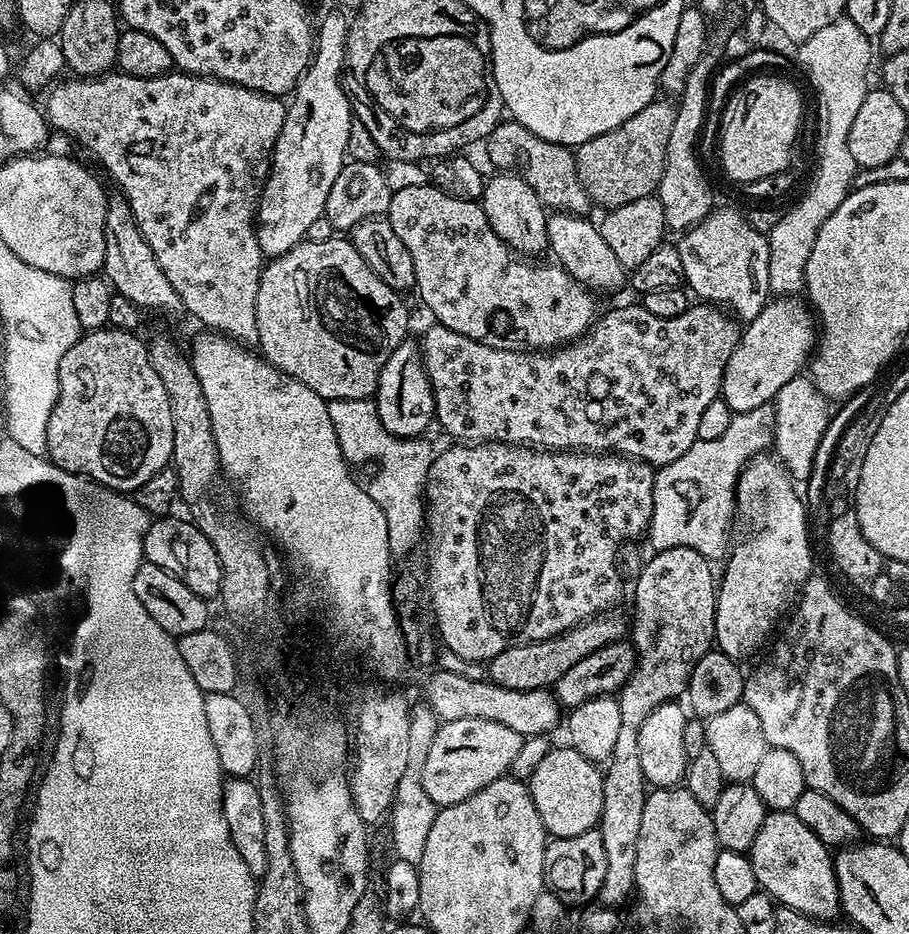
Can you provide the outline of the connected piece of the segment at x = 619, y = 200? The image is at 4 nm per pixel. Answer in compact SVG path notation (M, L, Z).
M657 98L638 110L634 118L626 118L620 128L575 145L578 178L593 205L601 204L601 209L611 210L634 202L634 198L653 195L659 189L666 162L666 142L670 142L675 117L676 104L668 98Z

